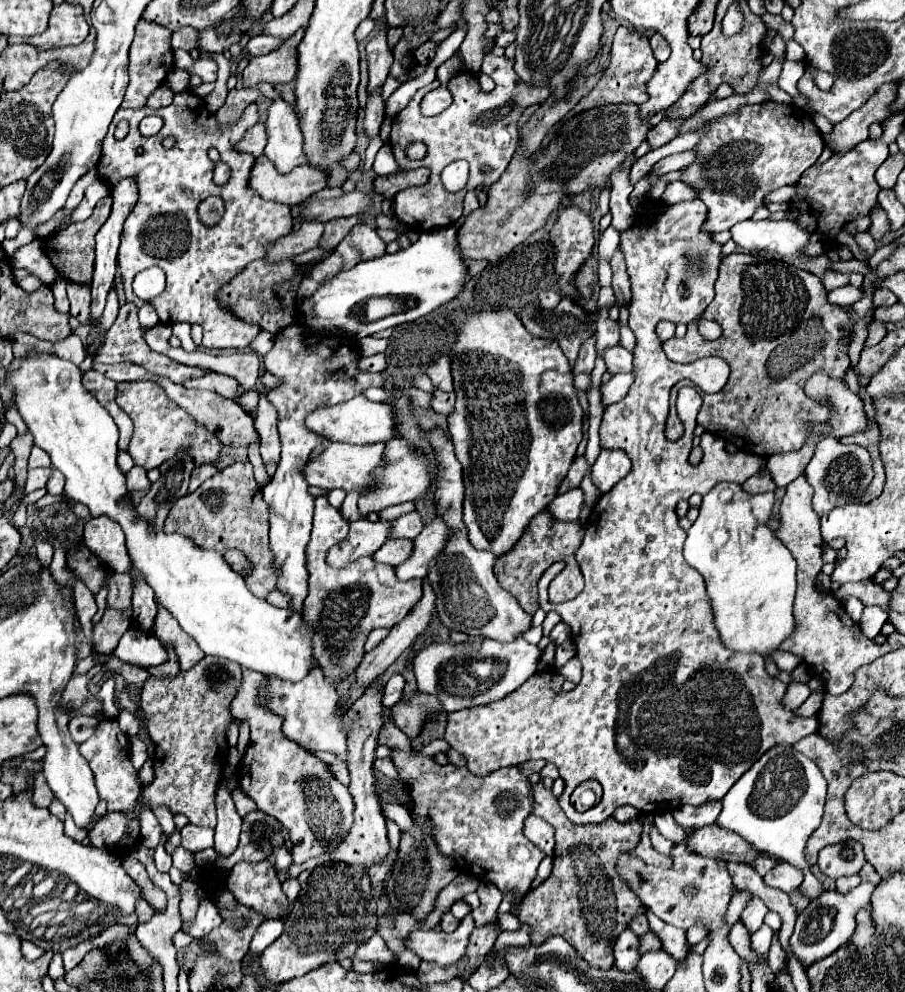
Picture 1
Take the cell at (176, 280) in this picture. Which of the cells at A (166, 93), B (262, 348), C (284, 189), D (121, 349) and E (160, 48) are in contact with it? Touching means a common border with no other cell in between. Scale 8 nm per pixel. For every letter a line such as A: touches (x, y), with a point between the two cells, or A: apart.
A: touches (162, 106)
B: touches (253, 339)
C: touches (259, 194)
D: touches (133, 304)
E: touches (132, 108)

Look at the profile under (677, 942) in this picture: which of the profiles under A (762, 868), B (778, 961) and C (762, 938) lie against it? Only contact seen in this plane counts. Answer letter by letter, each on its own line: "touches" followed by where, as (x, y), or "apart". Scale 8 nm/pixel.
A: apart
B: apart
C: apart

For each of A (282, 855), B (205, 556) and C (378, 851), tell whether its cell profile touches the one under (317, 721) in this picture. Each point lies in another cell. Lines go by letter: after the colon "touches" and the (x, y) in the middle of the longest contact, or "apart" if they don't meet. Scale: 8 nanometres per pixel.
A: apart
B: touches (291, 680)
C: touches (345, 736)

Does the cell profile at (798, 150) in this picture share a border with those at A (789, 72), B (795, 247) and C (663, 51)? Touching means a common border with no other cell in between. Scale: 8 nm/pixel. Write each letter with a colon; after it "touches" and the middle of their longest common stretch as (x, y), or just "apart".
A: touches (799, 107)
B: touches (739, 222)
C: apart

